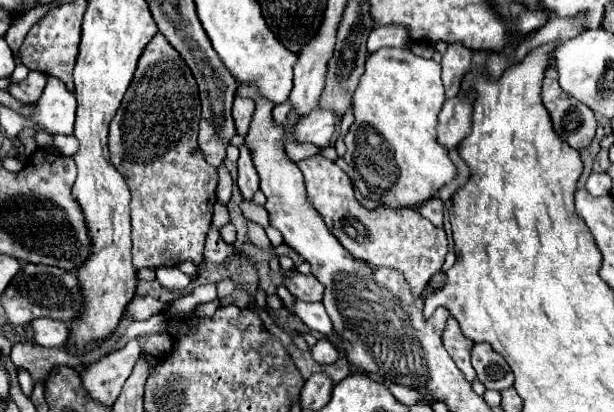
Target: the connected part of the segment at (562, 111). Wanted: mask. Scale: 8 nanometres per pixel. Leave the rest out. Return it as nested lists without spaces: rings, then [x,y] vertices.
[[[552,67],[546,71],[544,77],[542,101],[550,111],[556,133],[566,143],[570,143],[570,147],[580,151],[590,145],[596,133],[594,111],[562,91],[562,87],[558,85],[558,73]]]

